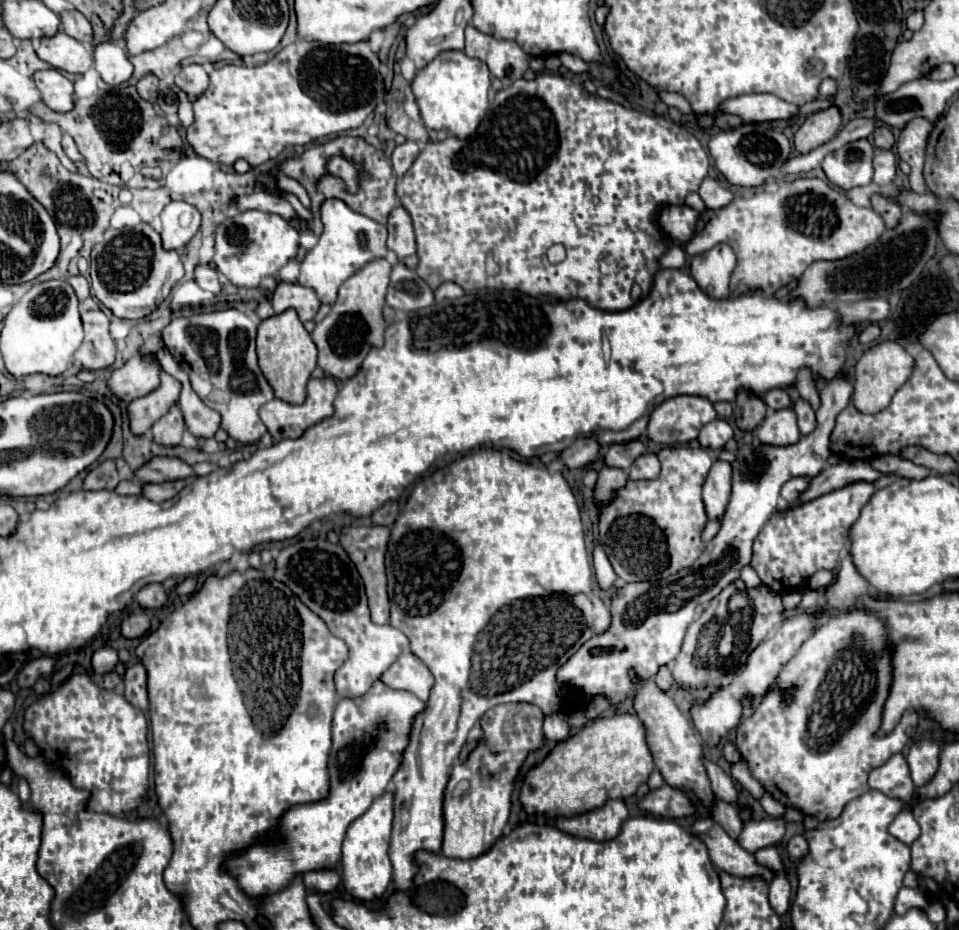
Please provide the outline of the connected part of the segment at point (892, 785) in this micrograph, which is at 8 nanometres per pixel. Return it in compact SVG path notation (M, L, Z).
M894 754L886 764L874 768L868 776L868 786L880 790L890 798L904 802L904 808L910 808L914 796L914 784L902 754Z

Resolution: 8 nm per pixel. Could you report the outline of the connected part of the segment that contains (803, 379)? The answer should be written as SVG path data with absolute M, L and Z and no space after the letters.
M802 368L802 370L800 370L796 388L798 388L800 396L802 396L806 402L810 402L810 406L812 406L814 410L820 408L820 396L818 396L818 390L816 390L816 386L814 386L814 382L812 382L812 374L808 372L808 368Z

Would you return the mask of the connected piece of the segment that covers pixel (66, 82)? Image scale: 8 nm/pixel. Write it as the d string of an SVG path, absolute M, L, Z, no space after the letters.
M50 68L44 72L36 72L34 82L48 104L56 112L70 112L74 110L74 84L70 78L60 74L60 70Z

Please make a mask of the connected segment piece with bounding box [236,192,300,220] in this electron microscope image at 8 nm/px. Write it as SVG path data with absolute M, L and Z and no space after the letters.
M252 192L250 196L236 198L236 204L238 204L240 210L262 210L262 212L278 214L284 220L294 220L294 218L300 220L298 214L296 214L296 210L284 198L272 196L268 192Z

